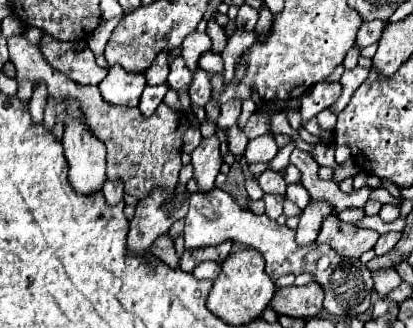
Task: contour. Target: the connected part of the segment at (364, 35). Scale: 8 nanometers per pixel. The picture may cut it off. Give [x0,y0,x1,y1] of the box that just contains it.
[357,22,383,48]

